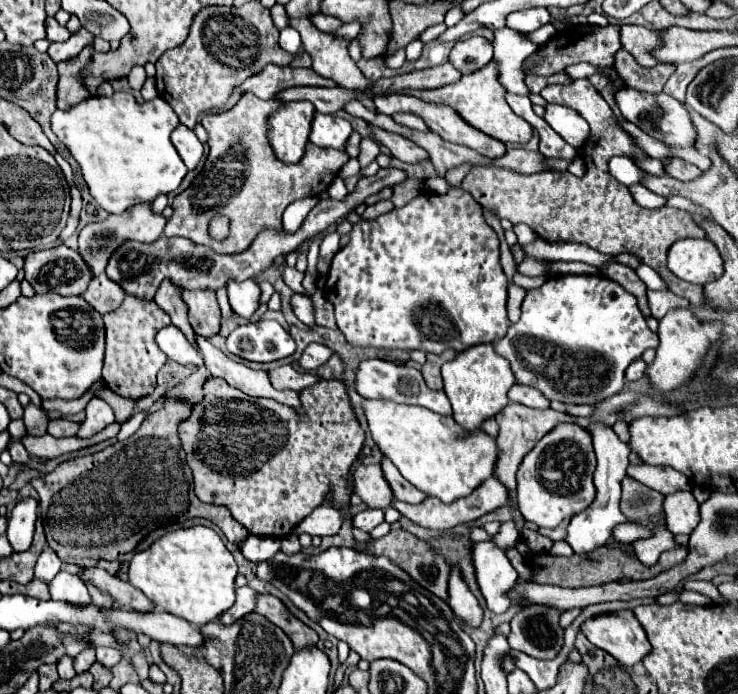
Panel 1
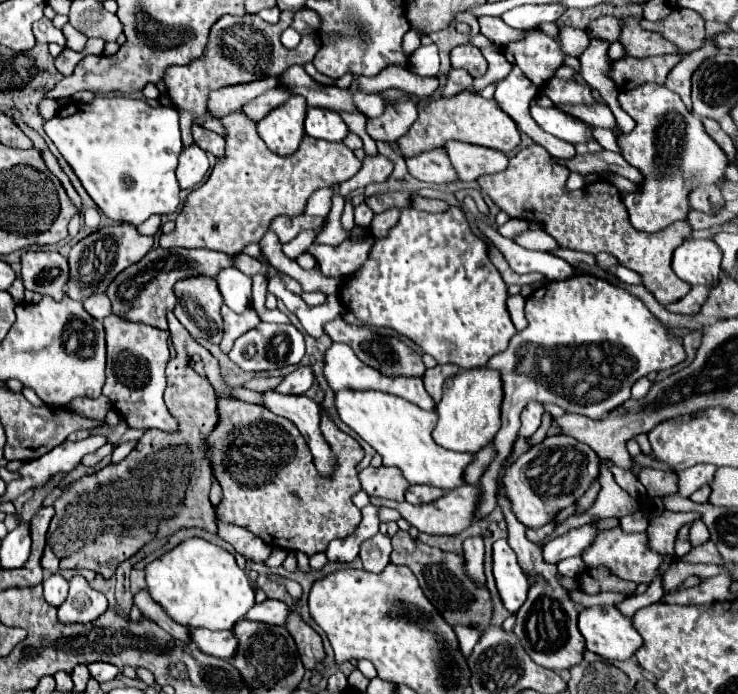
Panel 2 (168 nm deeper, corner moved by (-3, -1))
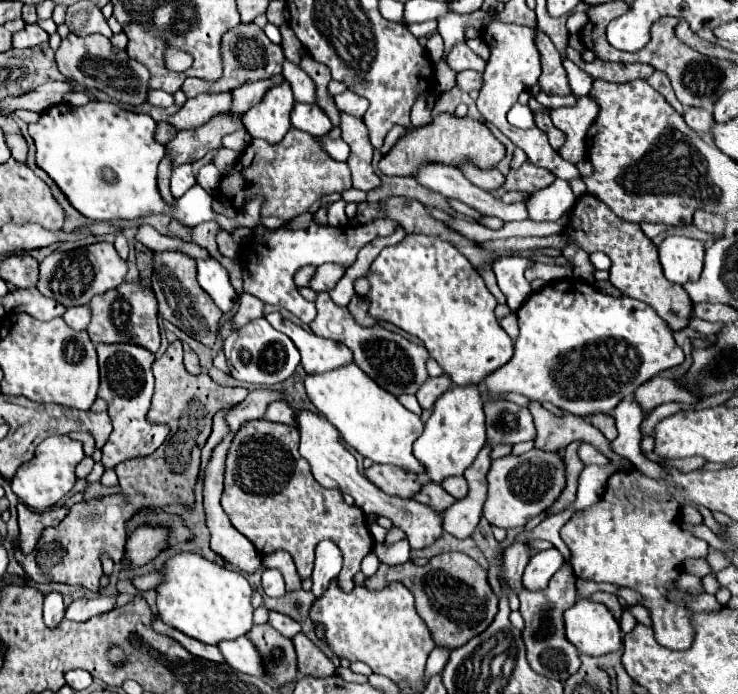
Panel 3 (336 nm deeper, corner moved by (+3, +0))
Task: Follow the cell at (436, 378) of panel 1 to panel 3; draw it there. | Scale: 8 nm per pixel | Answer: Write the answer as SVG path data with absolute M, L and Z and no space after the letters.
M446 373L440 375L440 377L428 377L428 379L422 383L422 387L418 389L418 393L416 393L420 407L422 407L422 409L432 409L434 401L450 387L450 383L452 383L452 379L450 379L450 375L446 375Z

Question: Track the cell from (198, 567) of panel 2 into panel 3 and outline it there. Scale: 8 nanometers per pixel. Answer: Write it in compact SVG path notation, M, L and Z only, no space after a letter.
M192 551L176 553L162 565L158 573L162 581L156 587L156 605L158 617L166 625L208 645L216 645L218 641L246 635L246 631L254 625L254 607L250 603L252 587L244 575Z

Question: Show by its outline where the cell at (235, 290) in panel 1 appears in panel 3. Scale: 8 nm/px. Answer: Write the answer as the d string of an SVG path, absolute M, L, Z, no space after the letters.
M198 259L198 283L214 299L214 303L224 311L232 311L236 301L236 291L230 283L228 271L216 259Z

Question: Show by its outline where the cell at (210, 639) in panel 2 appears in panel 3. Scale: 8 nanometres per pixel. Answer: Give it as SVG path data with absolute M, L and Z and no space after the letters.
M240 637L240 639L232 639L232 641L220 641L216 647L220 649L224 661L230 667L234 667L236 671L264 677L262 659L248 637Z

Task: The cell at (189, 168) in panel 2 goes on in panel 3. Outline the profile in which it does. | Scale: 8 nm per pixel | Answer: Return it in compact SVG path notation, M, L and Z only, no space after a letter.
M182 163L172 171L172 179L170 179L170 189L174 197L184 195L192 185L196 185L196 177L192 171L192 163Z

